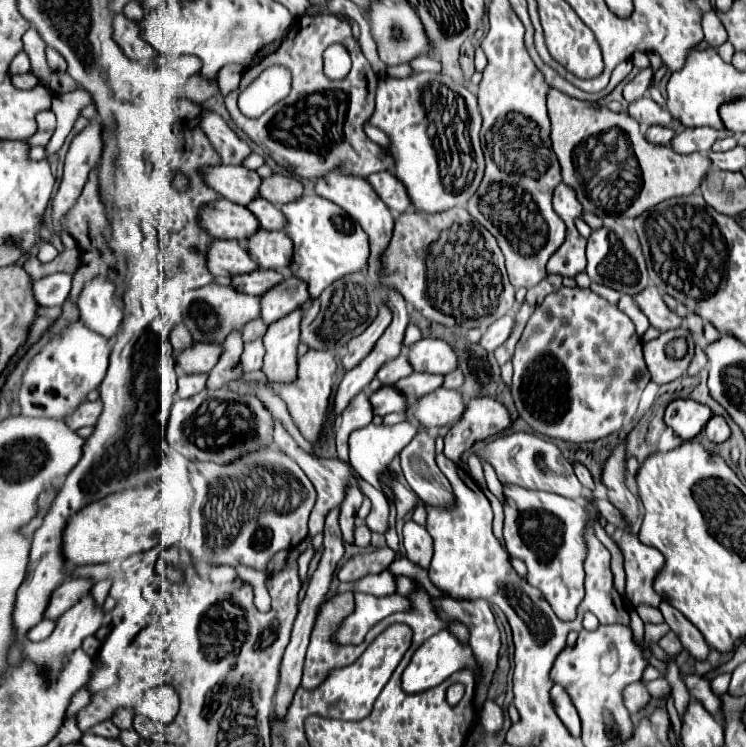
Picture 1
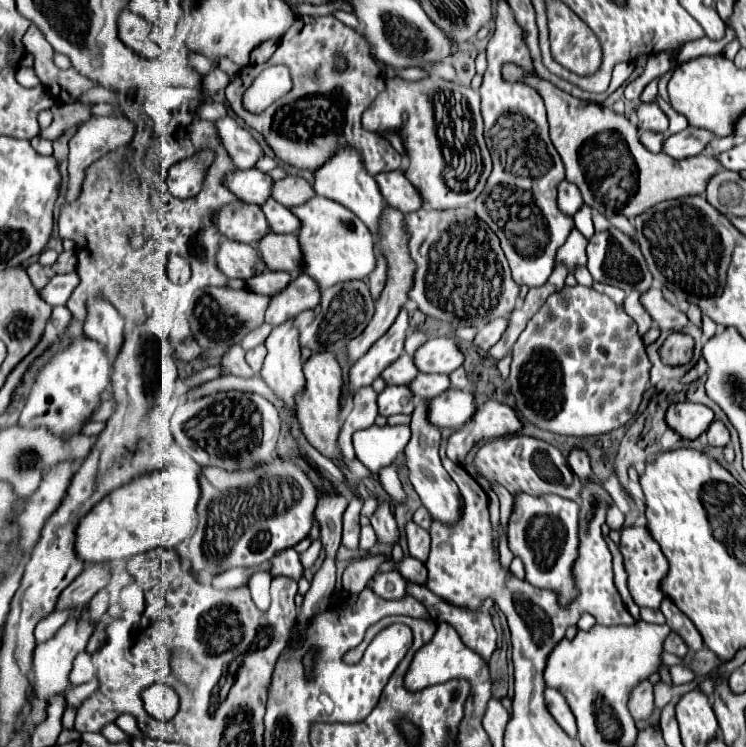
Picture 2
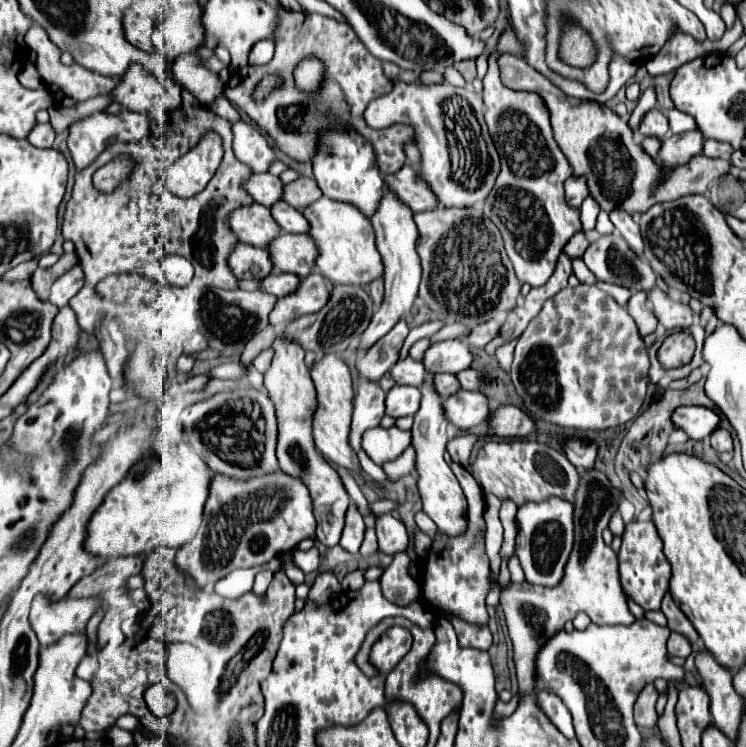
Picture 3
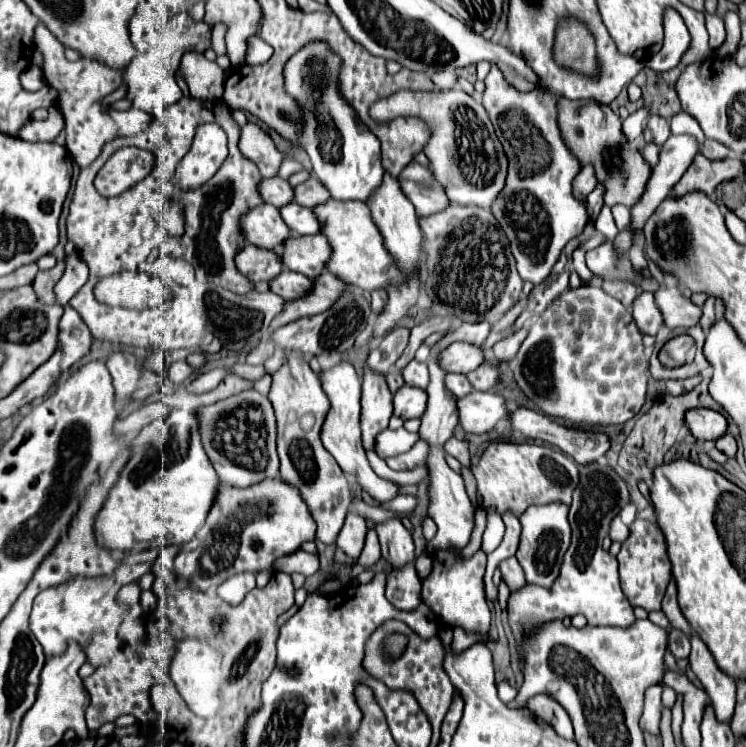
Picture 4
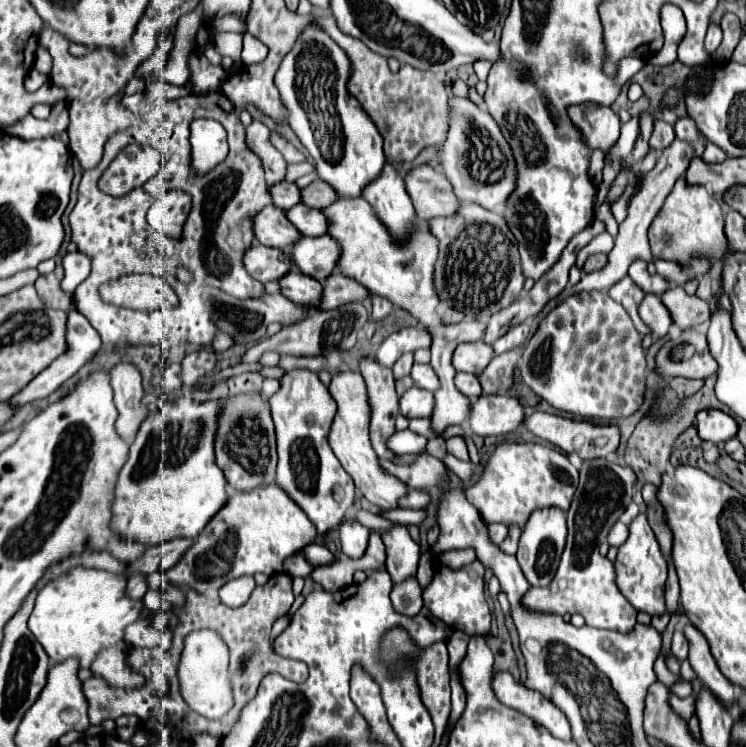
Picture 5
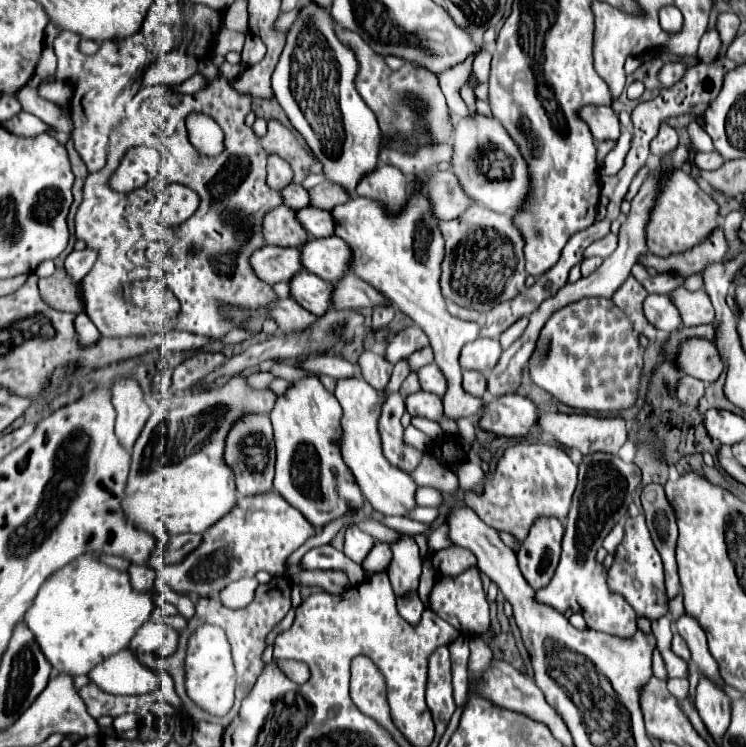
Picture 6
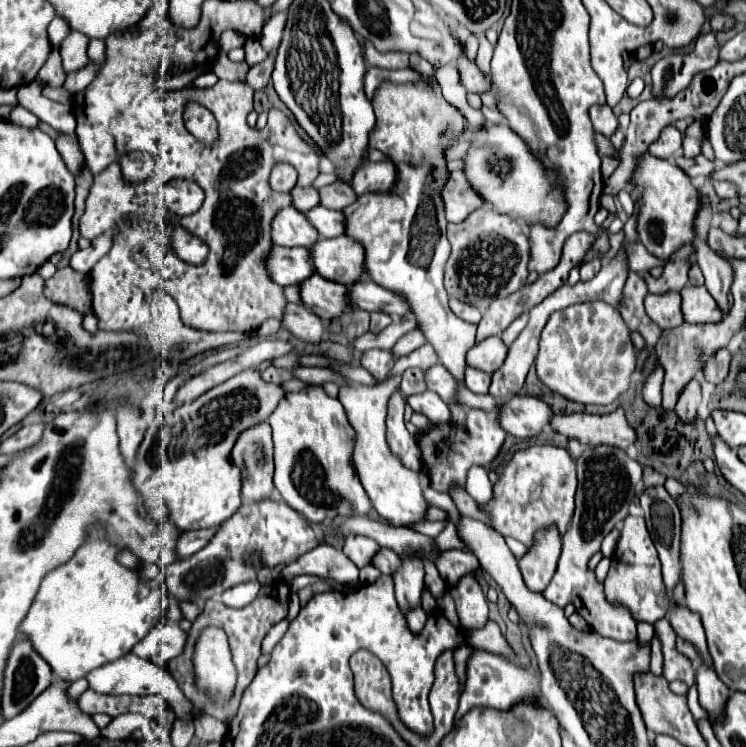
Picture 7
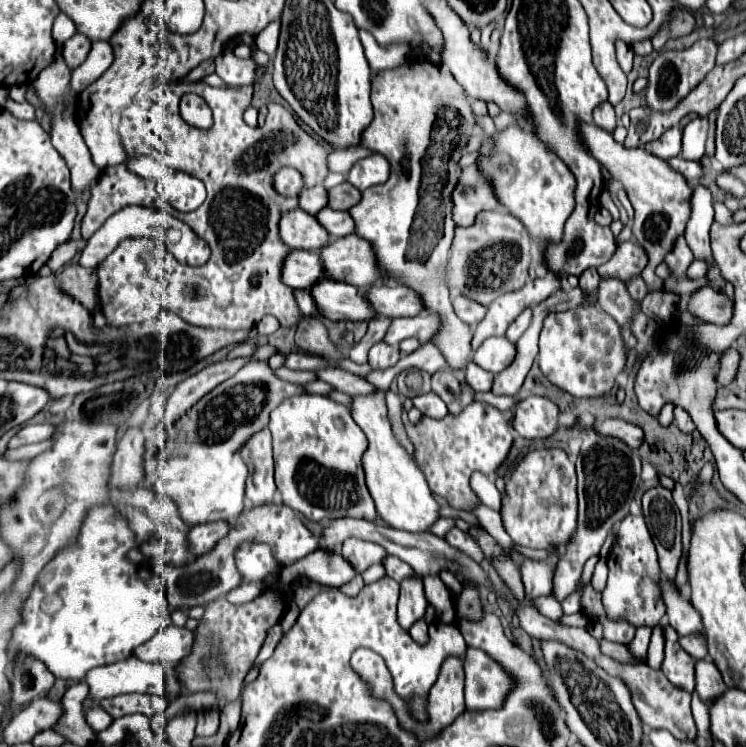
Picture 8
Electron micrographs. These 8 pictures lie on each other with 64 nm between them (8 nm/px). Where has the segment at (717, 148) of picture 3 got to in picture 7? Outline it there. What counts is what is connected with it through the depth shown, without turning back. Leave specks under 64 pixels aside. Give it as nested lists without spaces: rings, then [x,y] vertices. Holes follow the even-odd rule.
[[[698,154],[696,158],[684,158],[684,156],[680,156],[680,158],[676,158],[676,164],[690,176],[691,182],[694,187],[700,190],[705,180],[712,172],[714,172],[714,168],[716,168],[716,164],[714,164],[714,160],[708,160],[708,158],[704,158],[702,154]]]

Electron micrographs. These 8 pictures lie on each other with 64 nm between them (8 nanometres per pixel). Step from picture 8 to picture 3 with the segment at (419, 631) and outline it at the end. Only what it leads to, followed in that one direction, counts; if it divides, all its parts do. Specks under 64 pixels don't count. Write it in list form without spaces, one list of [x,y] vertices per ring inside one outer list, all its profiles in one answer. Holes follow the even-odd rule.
[[[394,554],[392,564],[380,576],[380,588],[386,600],[394,604],[410,604],[420,598],[420,584],[408,574],[410,558],[402,554]]]

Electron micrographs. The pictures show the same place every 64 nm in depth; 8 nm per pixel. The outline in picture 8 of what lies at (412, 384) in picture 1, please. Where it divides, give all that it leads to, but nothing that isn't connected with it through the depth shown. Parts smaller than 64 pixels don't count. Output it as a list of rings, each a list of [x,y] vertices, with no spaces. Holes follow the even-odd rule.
[[[472,362],[468,364],[468,368],[466,368],[466,382],[468,382],[468,386],[474,392],[490,392],[492,380],[494,380],[494,374],[482,370],[480,366],[474,366]]]

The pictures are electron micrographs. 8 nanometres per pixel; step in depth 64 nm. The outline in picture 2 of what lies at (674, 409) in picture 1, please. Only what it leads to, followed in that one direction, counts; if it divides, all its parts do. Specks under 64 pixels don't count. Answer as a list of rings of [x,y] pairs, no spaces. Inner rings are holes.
[[[674,402],[666,412],[666,424],[670,424],[670,428],[676,430],[684,440],[698,438],[704,430],[708,430],[712,420],[714,412],[696,402]]]

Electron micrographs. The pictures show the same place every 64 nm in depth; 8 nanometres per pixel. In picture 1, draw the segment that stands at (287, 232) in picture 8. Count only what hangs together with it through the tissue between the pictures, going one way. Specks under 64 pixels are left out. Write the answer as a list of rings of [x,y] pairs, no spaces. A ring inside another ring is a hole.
[[[216,200],[208,202],[198,210],[198,224],[212,238],[226,240],[246,240],[248,234],[258,230],[258,220],[246,206],[238,206],[234,202]]]

